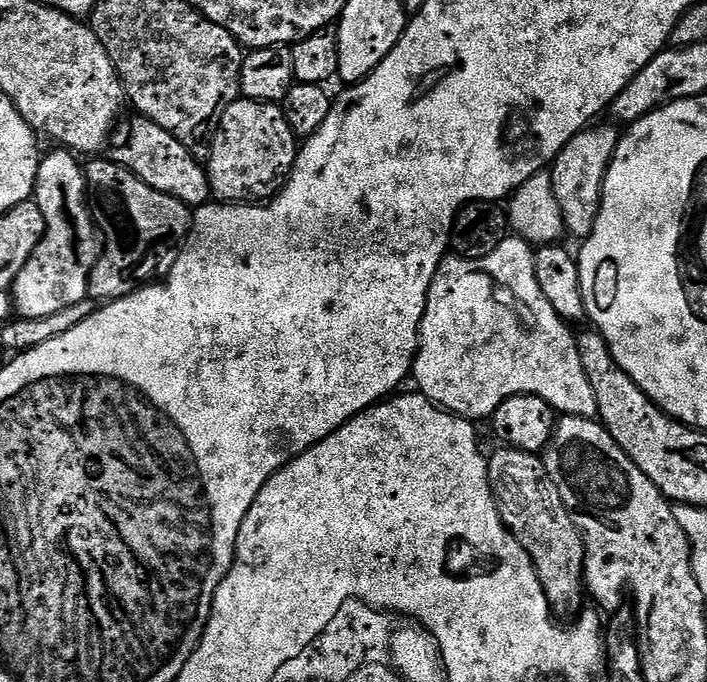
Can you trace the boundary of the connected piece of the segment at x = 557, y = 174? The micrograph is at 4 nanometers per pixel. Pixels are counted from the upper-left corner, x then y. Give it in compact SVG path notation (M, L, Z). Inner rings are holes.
M589 126L570 138L550 165L552 185L562 210L567 235L577 236L580 242L587 240L594 230L594 222L600 213L600 199L604 196L604 179L621 138L619 131L596 127Z

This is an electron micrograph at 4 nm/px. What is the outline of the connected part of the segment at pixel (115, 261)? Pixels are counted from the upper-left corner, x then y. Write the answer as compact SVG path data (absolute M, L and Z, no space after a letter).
M92 158L86 164L86 192L102 237L100 260L88 277L88 295L96 302L111 302L137 287L136 275L159 244L183 241L192 230L193 209L176 197L146 186L128 168L111 158Z

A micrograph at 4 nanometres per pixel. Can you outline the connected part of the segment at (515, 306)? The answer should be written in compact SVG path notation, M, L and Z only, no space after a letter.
M509 235L494 250L494 254L486 254L477 260L469 260L463 256L455 254L445 255L444 261L438 266L438 270L432 279L432 285L428 291L428 301L424 317L420 323L420 346L416 349L416 363L412 365L411 375L416 376L416 384L419 395L425 396L445 412L450 412L454 416L462 416L466 420L473 422L487 421L511 396L537 396L555 408L557 413L565 416L583 416L585 418L595 417L598 413L598 398L594 398L594 386L590 386L590 378L584 369L584 362L580 357L580 351L576 345L576 336L567 328L565 317L556 311L554 305L548 301L546 294L542 292L542 286L538 282L536 273L536 252L533 245L527 240L520 239L519 236Z

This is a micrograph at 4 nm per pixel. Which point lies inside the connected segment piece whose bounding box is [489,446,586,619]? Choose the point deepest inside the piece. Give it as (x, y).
(531, 505)

